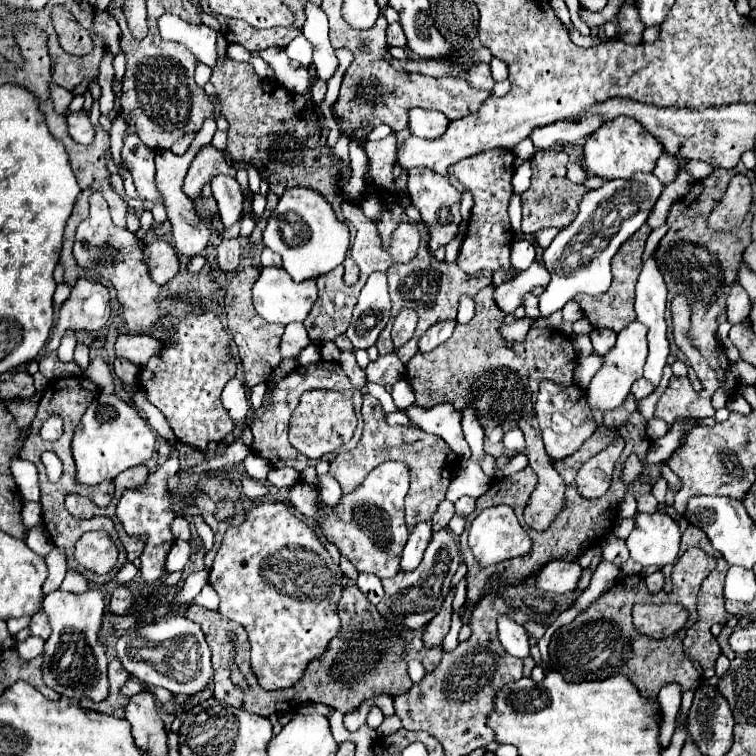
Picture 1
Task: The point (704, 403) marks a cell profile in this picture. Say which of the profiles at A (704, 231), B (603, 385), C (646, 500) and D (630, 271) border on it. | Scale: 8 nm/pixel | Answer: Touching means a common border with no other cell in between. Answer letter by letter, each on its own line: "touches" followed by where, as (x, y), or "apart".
A: touches (711, 403)
B: apart
C: apart
D: apart

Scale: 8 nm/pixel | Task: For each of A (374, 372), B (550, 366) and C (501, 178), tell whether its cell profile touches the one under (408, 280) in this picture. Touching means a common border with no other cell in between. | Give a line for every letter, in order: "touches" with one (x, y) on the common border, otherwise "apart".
A: touches (394, 353)
B: touches (481, 289)
C: touches (469, 273)

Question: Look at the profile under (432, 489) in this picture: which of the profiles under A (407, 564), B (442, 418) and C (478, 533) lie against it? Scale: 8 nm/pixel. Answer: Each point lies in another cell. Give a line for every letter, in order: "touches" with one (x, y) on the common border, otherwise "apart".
A: touches (420, 521)
B: touches (441, 438)
C: apart

